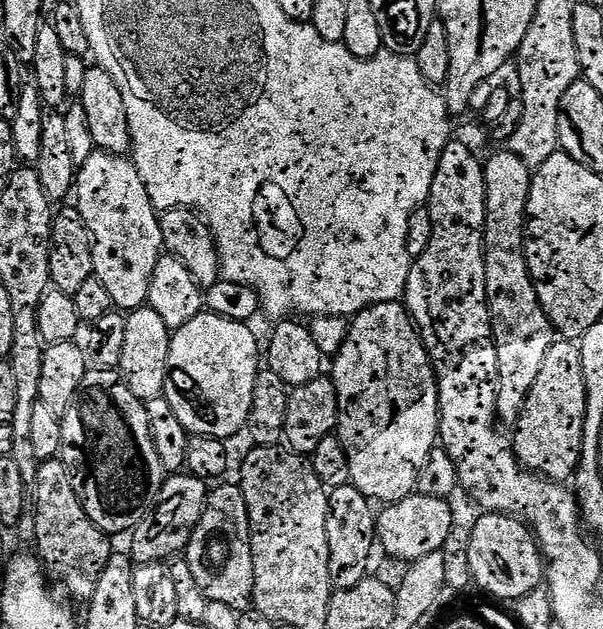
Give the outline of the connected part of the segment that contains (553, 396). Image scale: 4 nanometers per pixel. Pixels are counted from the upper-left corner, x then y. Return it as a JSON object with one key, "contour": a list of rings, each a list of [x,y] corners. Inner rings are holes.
{"contour":[[[558,343],[547,351],[543,371],[535,379],[520,412],[516,414],[517,430],[511,436],[513,452],[527,469],[551,481],[568,482],[581,461],[581,436],[585,433],[585,380],[580,348]]]}

